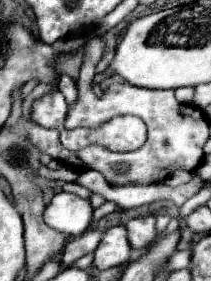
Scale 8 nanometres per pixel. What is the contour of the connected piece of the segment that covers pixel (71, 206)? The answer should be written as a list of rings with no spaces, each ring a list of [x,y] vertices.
[[[56,193],[44,211],[44,221],[66,237],[82,235],[92,223],[92,205],[74,193]]]

